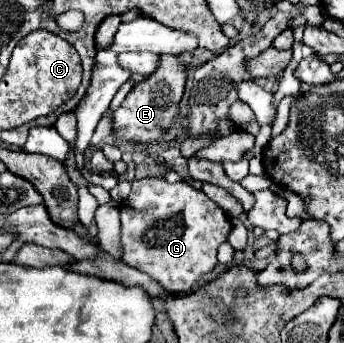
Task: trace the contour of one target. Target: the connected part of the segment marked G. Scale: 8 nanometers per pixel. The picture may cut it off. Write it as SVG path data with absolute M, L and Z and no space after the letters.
M159 177L137 179L133 181L127 205L121 205L123 261L159 281L167 293L191 291L197 281L215 267L217 247L227 241L229 233L231 221L225 211L187 181L167 183Z

